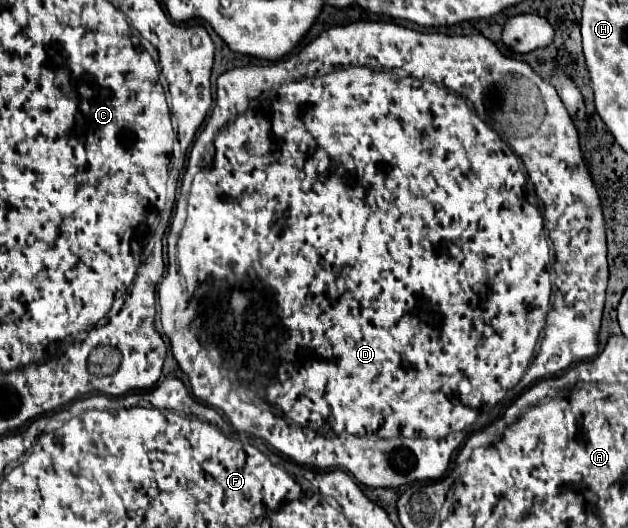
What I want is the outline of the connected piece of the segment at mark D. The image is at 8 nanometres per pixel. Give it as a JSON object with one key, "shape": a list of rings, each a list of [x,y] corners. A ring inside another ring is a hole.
{"shape":[[[358,21],[358,23],[352,23],[352,25],[346,25],[346,27],[332,27],[332,29],[328,29],[328,31],[324,31],[324,33],[320,33],[320,35],[318,35],[318,37],[316,37],[316,39],[314,39],[314,41],[310,41],[310,43],[308,43],[308,45],[306,45],[306,47],[302,47],[302,51],[300,51],[300,53],[298,53],[298,55],[290,55],[290,57],[288,57],[288,59],[284,59],[284,61],[278,61],[278,63],[270,63],[270,65],[250,65],[250,67],[236,67],[236,69],[232,69],[232,71],[226,71],[226,73],[222,73],[222,75],[220,75],[220,77],[218,77],[218,81],[216,81],[216,103],[214,103],[214,109],[212,109],[212,115],[210,115],[210,119],[208,119],[208,121],[206,121],[206,127],[204,127],[204,131],[202,131],[202,133],[200,133],[200,135],[198,135],[198,139],[196,139],[196,143],[194,143],[194,147],[192,147],[192,151],[190,151],[190,159],[188,159],[188,166],[187,166],[187,167],[186,167],[186,172],[185,172],[185,173],[184,173],[184,177],[183,177],[183,178],[182,178],[182,181],[181,181],[181,186],[180,186],[180,194],[178,194],[178,195],[177,195],[177,199],[176,199],[176,210],[175,210],[175,211],[174,211],[174,214],[173,214],[173,217],[172,217],[172,220],[171,220],[171,222],[170,222],[170,226],[169,226],[169,232],[168,232],[168,275],[166,275],[166,277],[164,277],[164,281],[162,281],[162,283],[160,283],[160,291],[158,291],[158,301],[160,301],[160,323],[162,323],[162,331],[164,331],[164,335],[166,335],[166,337],[168,337],[168,339],[170,339],[170,347],[172,347],[172,353],[174,353],[174,357],[176,357],[176,361],[178,361],[178,365],[180,365],[180,369],[182,369],[182,371],[184,371],[184,373],[186,373],[186,375],[188,375],[188,379],[190,379],[190,385],[192,385],[192,393],[194,393],[194,395],[196,395],[196,397],[198,397],[198,399],[202,399],[202,401],[206,401],[206,403],[208,403],[208,405],[212,405],[212,407],[216,407],[216,409],[220,409],[220,411],[222,411],[222,413],[224,413],[224,415],[226,415],[226,417],[228,417],[228,419],[230,419],[230,423],[232,423],[232,425],[234,425],[234,429],[238,429],[238,431],[244,431],[244,432],[246,432],[246,433],[248,433],[248,434],[250,434],[250,435],[256,435],[256,437],[259,437],[259,438],[261,438],[261,439],[263,439],[263,440],[264,440],[264,441],[267,441],[267,443],[268,443],[268,444],[269,444],[269,445],[270,445],[270,446],[272,446],[272,447],[273,447],[273,448],[274,448],[274,449],[276,449],[276,451],[278,451],[278,452],[279,452],[279,453],[281,453],[281,454],[282,454],[282,455],[284,455],[284,456],[286,456],[286,457],[288,457],[288,458],[290,458],[290,459],[294,459],[294,461],[296,461],[296,463],[300,463],[300,465],[306,465],[306,467],[314,467],[314,469],[316,469],[316,467],[318,467],[318,469],[342,469],[342,471],[348,471],[348,473],[350,473],[350,475],[352,475],[352,477],[356,477],[356,481],[360,481],[360,483],[362,483],[362,485],[368,485],[368,487],[394,487],[394,489],[396,489],[396,487],[402,487],[402,485],[406,485],[406,483],[412,483],[412,481],[434,481],[434,479],[440,479],[440,477],[442,477],[442,475],[444,475],[444,473],[446,473],[446,469],[448,469],[448,465],[450,465],[450,457],[452,457],[452,455],[454,455],[454,451],[456,451],[456,449],[458,449],[458,447],[460,447],[460,445],[462,445],[462,441],[464,441],[464,439],[462,439],[462,433],[454,433],[454,437],[446,437],[446,435],[448,435],[448,433],[450,433],[450,431],[468,431],[468,429],[472,429],[472,431],[476,431],[476,429],[482,429],[482,427],[484,427],[484,425],[488,425],[488,423],[490,423],[490,421],[492,421],[492,419],[494,419],[494,415],[492,415],[492,411],[494,411],[494,409],[492,409],[492,407],[496,407],[496,405],[498,405],[498,403],[500,403],[500,401],[502,401],[502,399],[504,399],[504,397],[506,397],[506,391],[508,391],[508,389],[512,389],[512,387],[514,387],[514,385],[516,385],[516,383],[518,383],[518,381],[520,381],[520,379],[522,379],[522,373],[524,373],[524,371],[526,371],[526,365],[528,365],[528,363],[530,363],[530,359],[532,359],[532,355],[534,355],[534,345],[536,345],[536,343],[538,343],[538,353],[536,353],[536,355],[534,355],[534,358],[533,358],[533,360],[532,360],[532,361],[531,361],[531,363],[530,363],[530,367],[528,367],[528,371],[526,371],[526,373],[525,373],[525,375],[524,375],[524,376],[523,376],[523,379],[522,379],[522,380],[521,380],[521,382],[520,382],[520,383],[519,383],[519,384],[518,384],[518,385],[517,385],[517,386],[516,386],[516,388],[515,388],[515,390],[519,390],[519,391],[521,391],[521,390],[523,390],[523,389],[524,389],[524,388],[527,388],[527,387],[529,387],[529,386],[530,386],[530,385],[532,385],[532,383],[534,383],[534,381],[538,381],[538,380],[541,380],[541,379],[544,379],[544,377],[552,377],[552,375],[554,375],[554,373],[560,373],[560,371],[564,371],[564,369],[568,369],[568,367],[570,367],[570,365],[572,365],[572,363],[578,363],[578,361],[584,361],[584,359],[590,359],[590,357],[594,357],[594,355],[596,355],[596,353],[598,353],[598,331],[600,331],[600,319],[602,319],[602,309],[604,309],[604,295],[606,295],[606,283],[608,283],[608,261],[606,261],[606,235],[604,235],[604,217],[602,217],[602,207],[600,207],[600,197],[598,197],[598,191],[596,191],[596,185],[594,185],[594,181],[592,181],[592,177],[590,177],[590,173],[588,173],[588,167],[586,167],[586,163],[584,163],[584,159],[582,159],[582,153],[580,153],[580,145],[578,145],[578,133],[576,133],[576,127],[574,127],[574,123],[572,123],[572,119],[570,119],[570,115],[568,115],[568,111],[566,111],[566,109],[564,109],[564,105],[562,105],[562,101],[560,101],[560,97],[558,97],[558,93],[556,93],[556,89],[554,89],[554,87],[552,87],[552,85],[550,85],[550,83],[546,83],[546,81],[544,81],[544,79],[540,79],[540,77],[538,77],[538,75],[536,75],[536,73],[534,73],[534,71],[532,71],[532,67],[530,67],[530,65],[528,65],[528,63],[524,63],[524,61],[518,61],[518,59],[512,59],[512,57],[504,57],[504,55],[502,55],[502,53],[500,53],[500,51],[498,51],[498,47],[496,47],[496,45],[494,45],[494,43],[492,43],[492,41],[490,41],[490,39],[486,39],[486,37],[482,37],[482,35],[444,35],[444,33],[420,33],[420,31],[414,31],[414,29],[408,29],[408,27],[402,27],[402,25],[396,25],[396,23],[372,23],[372,21]],[[460,95],[462,95],[462,97],[466,97],[466,99],[468,99],[468,101],[470,101],[470,103],[472,103],[472,105],[474,105],[474,109],[476,109],[476,111],[474,111],[474,109],[470,109],[470,107],[468,107],[468,105],[466,105],[466,101],[464,101],[464,99],[462,99],[462,97],[460,97]],[[208,143],[214,143],[214,149],[211,149],[211,150],[210,150],[210,153],[208,153],[208,155],[206,155],[206,151],[204,151],[204,149],[206,149],[206,145],[208,145]],[[538,199],[540,199],[540,201],[542,201],[542,205],[544,205],[544,217],[546,217],[546,225],[548,225],[548,237],[550,237],[550,241],[552,241],[552,245],[554,245],[554,257],[556,257],[556,261],[554,261],[554,271],[556,271],[556,281],[554,281],[554,287],[556,287],[556,291],[554,291],[554,305],[552,305],[552,309],[550,309],[550,275],[548,275],[548,267],[550,267],[550,249],[548,249],[548,237],[546,237],[546,229],[544,229],[544,217],[542,217],[542,213],[540,213],[540,201],[538,201]],[[274,321],[278,321],[278,349],[274,349]],[[294,345],[296,345],[296,347],[298,347],[298,349],[302,349],[302,367],[300,367],[300,369],[298,369],[298,371],[290,371],[290,373],[286,373],[286,375],[284,375],[284,377],[282,377],[282,375],[280,375],[280,373],[278,373],[278,371],[280,371],[280,367],[282,367],[282,363],[278,363],[278,369],[276,369],[276,371],[274,371],[274,373],[272,373],[272,375],[270,375],[270,367],[272,367],[272,365],[274,365],[274,363],[272,363],[272,361],[274,361],[274,357],[280,357],[280,359],[282,359],[282,357],[286,357],[286,359],[288,359],[288,357],[292,357],[292,355],[294,355],[294,351],[292,351],[292,349],[294,349]]]}

